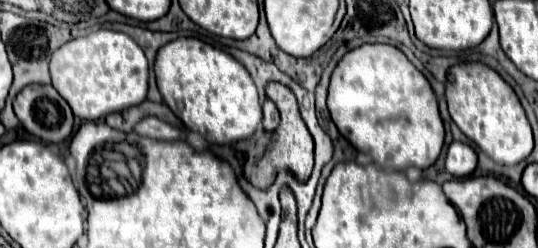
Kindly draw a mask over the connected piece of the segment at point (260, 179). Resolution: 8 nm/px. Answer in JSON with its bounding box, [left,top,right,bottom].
[238,82,314,188]

